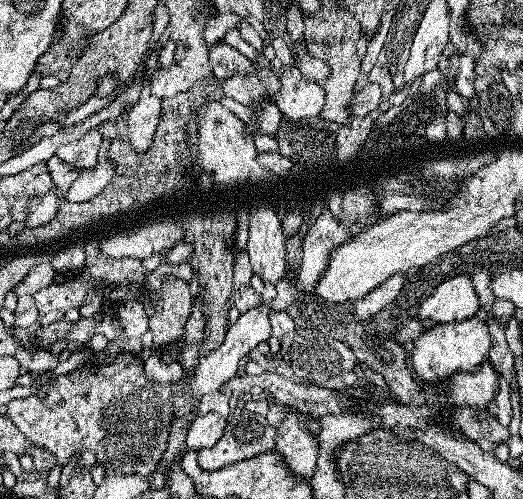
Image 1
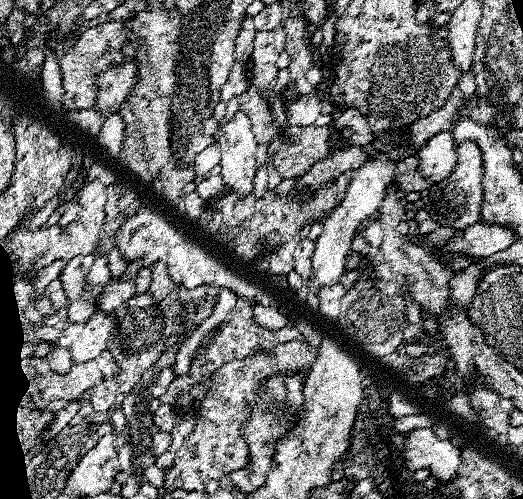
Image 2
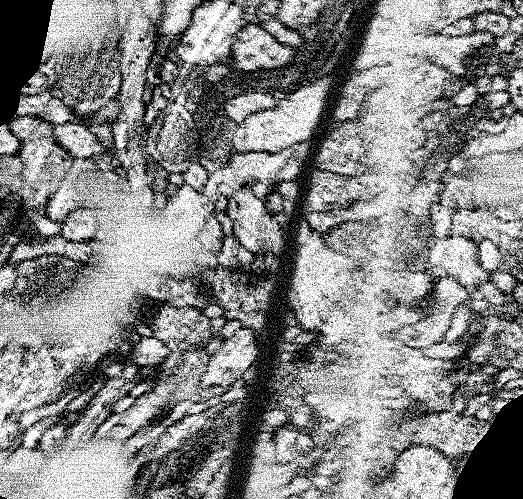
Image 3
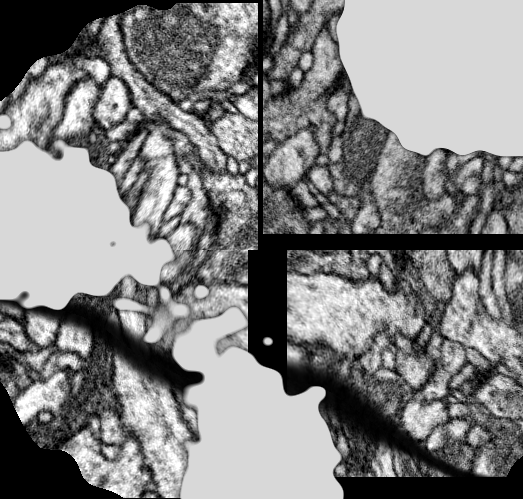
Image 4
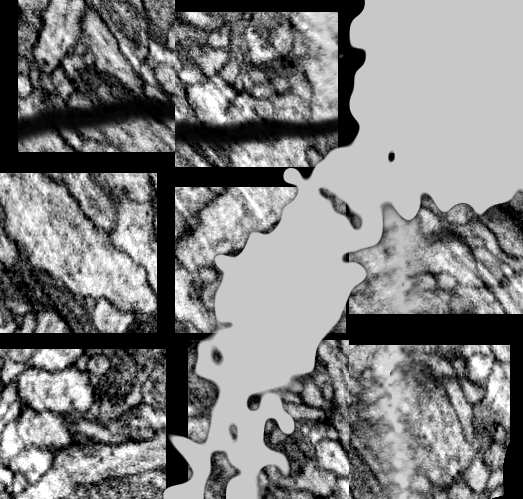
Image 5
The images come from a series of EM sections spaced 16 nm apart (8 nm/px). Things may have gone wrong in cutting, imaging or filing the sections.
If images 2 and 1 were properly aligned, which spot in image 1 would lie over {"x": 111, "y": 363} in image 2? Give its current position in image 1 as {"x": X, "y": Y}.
{"x": 336, "y": 118}

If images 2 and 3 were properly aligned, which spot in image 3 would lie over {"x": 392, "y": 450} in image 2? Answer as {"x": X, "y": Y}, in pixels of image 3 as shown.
{"x": 321, "y": 31}

